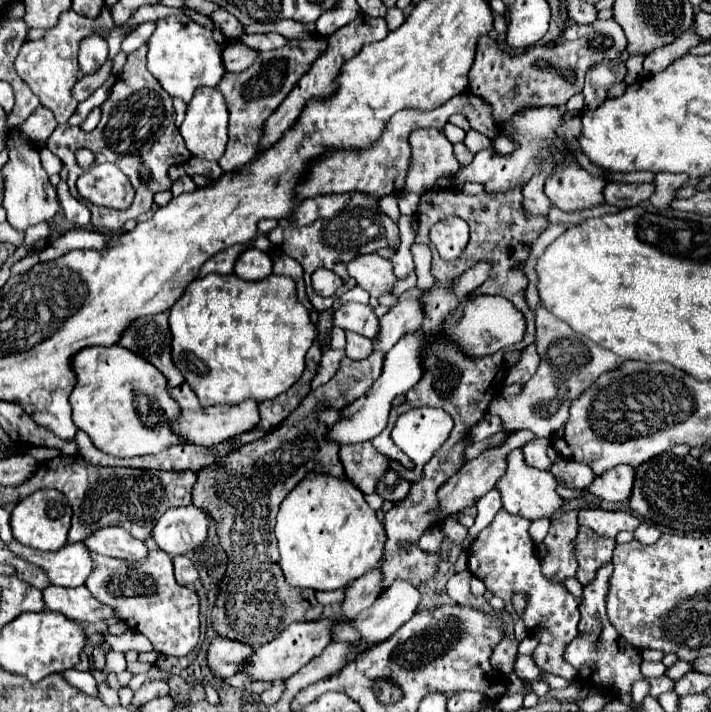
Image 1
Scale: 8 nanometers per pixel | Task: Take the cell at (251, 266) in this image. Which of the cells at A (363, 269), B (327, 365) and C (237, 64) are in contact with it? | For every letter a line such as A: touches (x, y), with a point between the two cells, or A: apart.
A: apart
B: apart
C: apart

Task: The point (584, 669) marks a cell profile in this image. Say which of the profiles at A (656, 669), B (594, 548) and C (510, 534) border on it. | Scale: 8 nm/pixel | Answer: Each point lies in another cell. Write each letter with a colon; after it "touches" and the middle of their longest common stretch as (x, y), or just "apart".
A: touches (639, 669)
B: touches (595, 573)
C: touches (570, 642)

